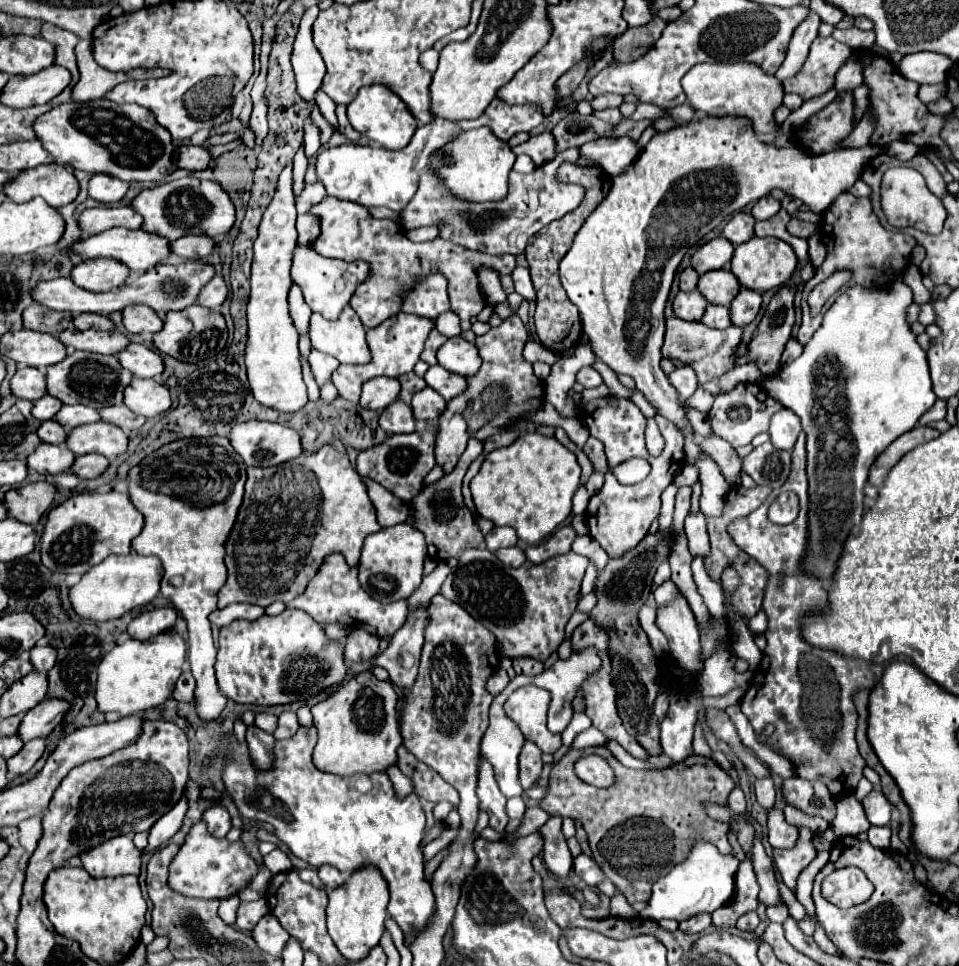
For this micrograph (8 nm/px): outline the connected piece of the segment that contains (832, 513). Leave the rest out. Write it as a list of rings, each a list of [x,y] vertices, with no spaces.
[[[853,286],[849,288],[847,292],[843,292],[835,304],[825,312],[825,318],[823,318],[823,324],[821,328],[813,334],[813,338],[807,342],[807,346],[803,348],[803,354],[793,360],[791,364],[783,366],[781,368],[781,374],[773,376],[773,378],[765,378],[763,382],[763,388],[767,390],[767,394],[771,398],[775,398],[777,402],[781,402],[785,408],[793,410],[799,418],[801,418],[801,424],[803,424],[803,430],[807,432],[807,480],[809,480],[809,512],[807,512],[807,528],[809,528],[809,534],[807,534],[807,552],[805,552],[805,558],[801,560],[801,570],[807,574],[807,576],[813,576],[817,580],[833,580],[833,574],[837,572],[837,562],[843,554],[843,544],[847,540],[847,536],[851,534],[851,528],[857,526],[863,518],[863,488],[869,480],[869,468],[873,466],[875,458],[895,440],[899,438],[901,434],[909,432],[917,420],[935,404],[937,396],[933,394],[931,390],[931,378],[929,378],[929,366],[925,362],[925,350],[921,346],[917,346],[917,340],[915,340],[915,334],[911,334],[911,328],[907,326],[905,322],[905,308],[913,302],[913,292],[909,286],[891,286],[889,290],[863,290],[861,286]]]

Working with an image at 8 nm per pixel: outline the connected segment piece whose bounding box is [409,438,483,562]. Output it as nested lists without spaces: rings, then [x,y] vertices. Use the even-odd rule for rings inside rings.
[[[471,438],[465,452],[459,456],[457,460],[457,466],[445,474],[443,478],[431,482],[431,484],[423,484],[421,492],[415,494],[409,502],[411,510],[413,510],[413,526],[417,530],[421,530],[427,538],[427,546],[429,546],[429,558],[433,560],[449,560],[449,558],[455,558],[461,554],[461,550],[465,546],[481,546],[483,542],[483,536],[481,536],[481,530],[477,528],[469,508],[465,506],[465,500],[463,500],[463,492],[461,492],[461,482],[463,482],[463,476],[469,468],[469,464],[481,456],[483,452],[483,444],[481,440],[477,438]]]

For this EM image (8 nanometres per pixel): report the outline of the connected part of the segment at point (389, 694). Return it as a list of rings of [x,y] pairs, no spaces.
[[[367,670],[343,684],[325,702],[313,706],[313,724],[319,732],[313,764],[319,770],[337,776],[385,772],[389,766],[397,764],[397,748],[403,744],[397,700],[399,696],[393,684],[389,680],[377,680],[373,672]]]

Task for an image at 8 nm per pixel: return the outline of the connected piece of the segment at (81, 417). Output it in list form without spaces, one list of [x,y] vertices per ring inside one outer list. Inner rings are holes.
[[[63,406],[57,414],[55,420],[67,430],[71,432],[73,428],[81,426],[81,424],[89,424],[89,422],[99,422],[101,416],[95,408],[89,406]]]

